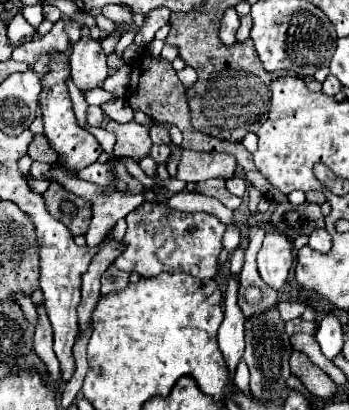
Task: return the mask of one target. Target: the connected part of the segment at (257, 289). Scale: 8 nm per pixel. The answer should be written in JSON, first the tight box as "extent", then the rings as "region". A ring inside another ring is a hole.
{"extent":[238,227,278,319],"region":[[[252,227],[248,233],[248,239],[250,239],[250,245],[246,249],[246,263],[240,273],[238,305],[248,319],[256,319],[256,317],[264,315],[266,311],[274,309],[278,297],[276,297],[274,289],[266,287],[266,283],[262,283],[262,279],[256,271],[256,253],[262,247],[264,229]]]}

